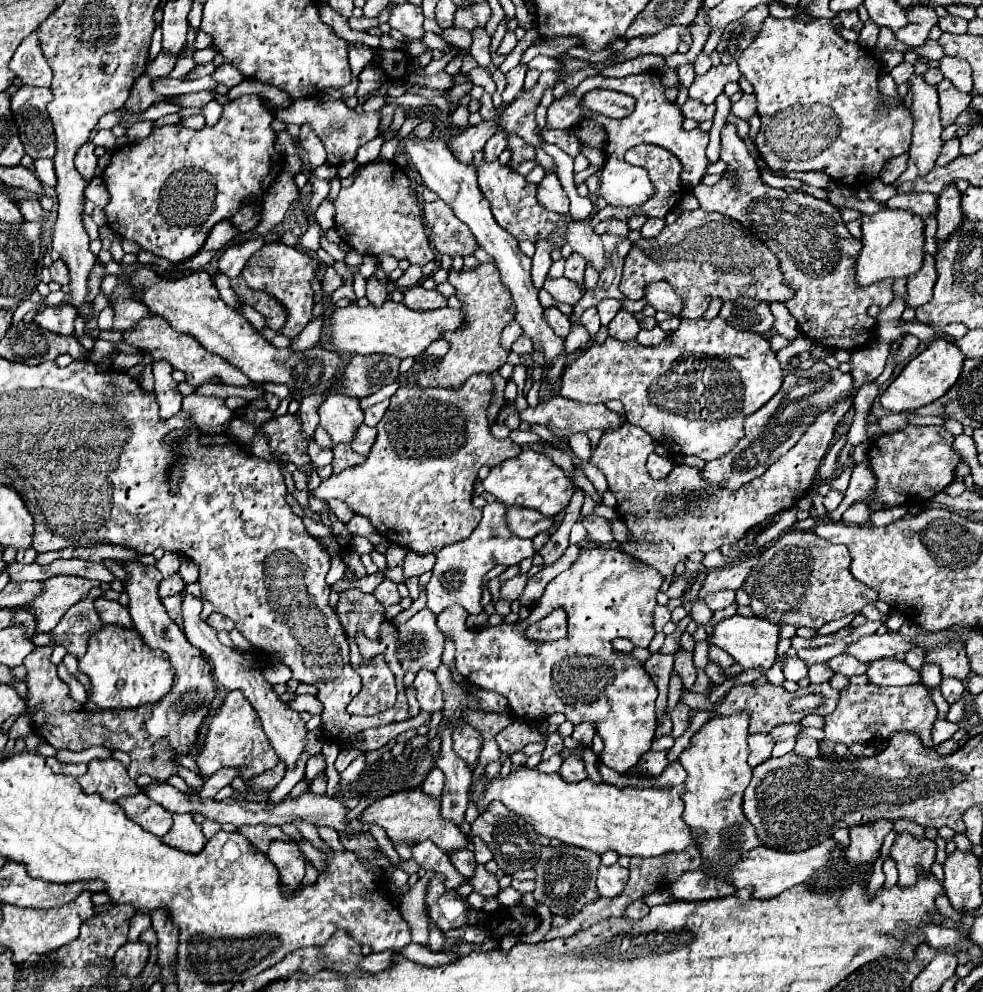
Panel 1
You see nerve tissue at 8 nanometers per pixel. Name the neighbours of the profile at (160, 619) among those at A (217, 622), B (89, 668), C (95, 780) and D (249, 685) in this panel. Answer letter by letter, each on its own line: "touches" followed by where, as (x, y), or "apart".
A: apart
B: touches (146, 703)
C: touches (128, 773)
D: touches (203, 654)

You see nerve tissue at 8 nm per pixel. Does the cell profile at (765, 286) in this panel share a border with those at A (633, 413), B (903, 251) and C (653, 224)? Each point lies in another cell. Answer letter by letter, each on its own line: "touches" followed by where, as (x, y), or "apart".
A: touches (691, 318)
B: apart
C: touches (654, 235)

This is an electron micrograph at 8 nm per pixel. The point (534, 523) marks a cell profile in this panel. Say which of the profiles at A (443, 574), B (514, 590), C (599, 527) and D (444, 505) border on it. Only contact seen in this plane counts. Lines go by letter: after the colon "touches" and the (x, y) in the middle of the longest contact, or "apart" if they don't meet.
A: touches (511, 530)
B: apart
C: apart
D: apart

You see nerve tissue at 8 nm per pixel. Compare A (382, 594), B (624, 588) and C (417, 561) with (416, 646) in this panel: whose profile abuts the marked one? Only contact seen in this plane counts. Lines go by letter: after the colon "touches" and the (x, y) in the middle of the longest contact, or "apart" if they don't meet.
A: apart
B: touches (439, 628)
C: apart

